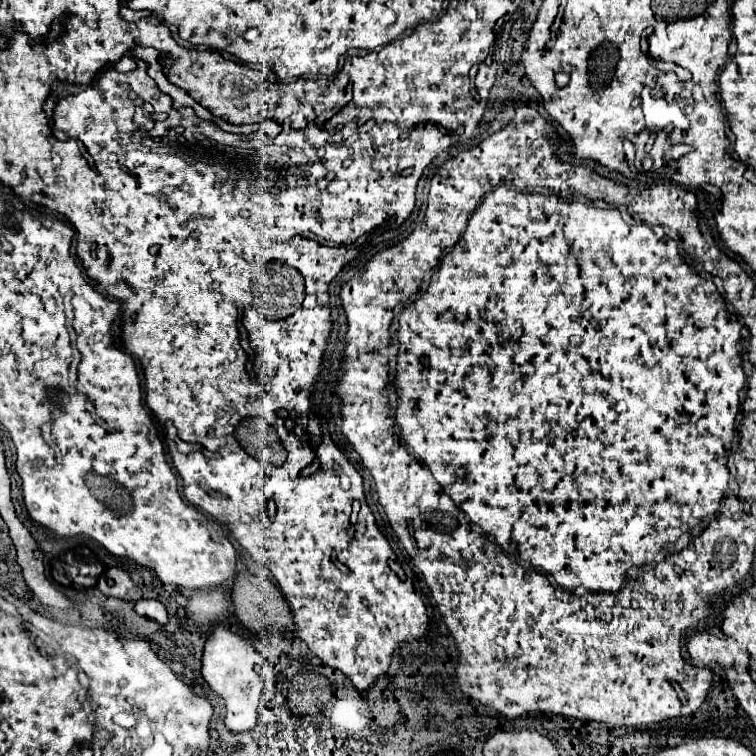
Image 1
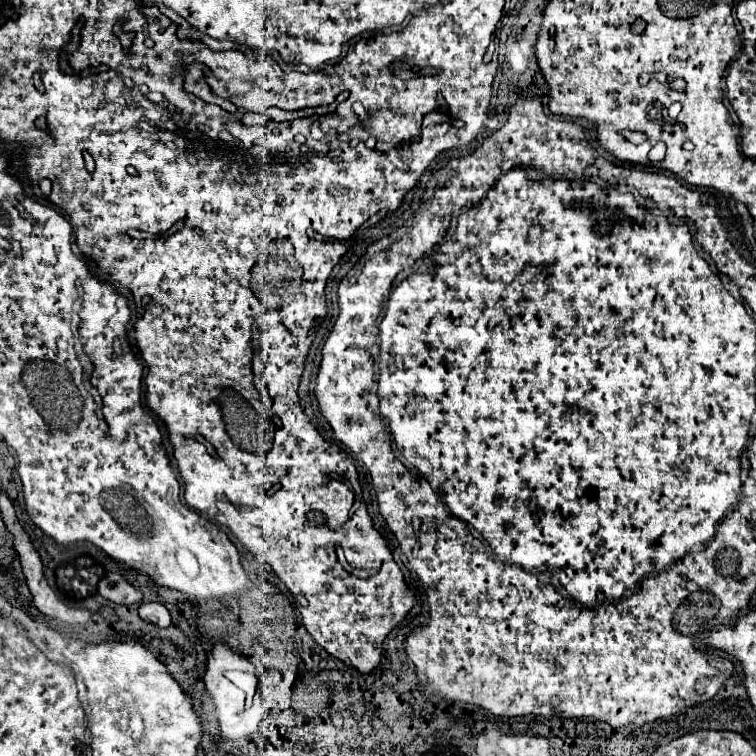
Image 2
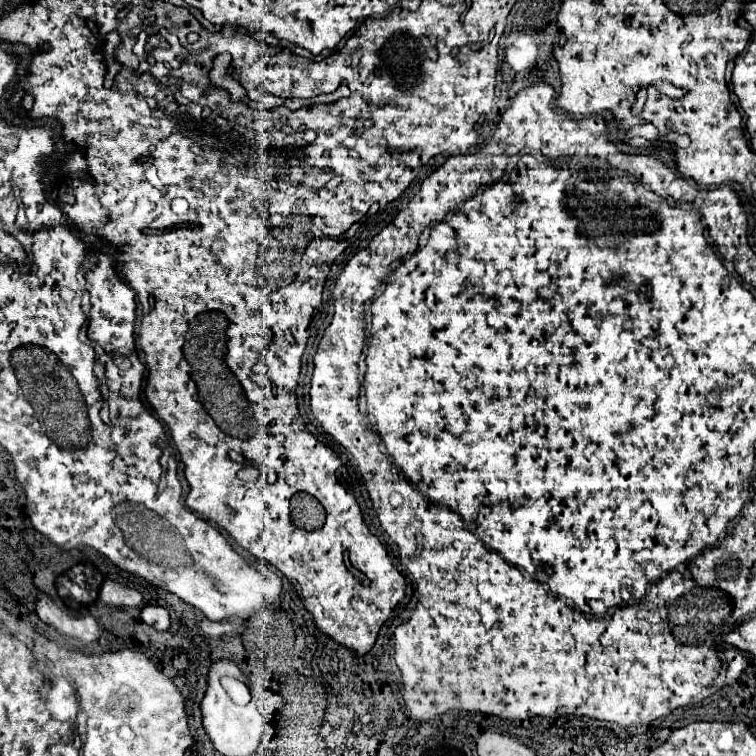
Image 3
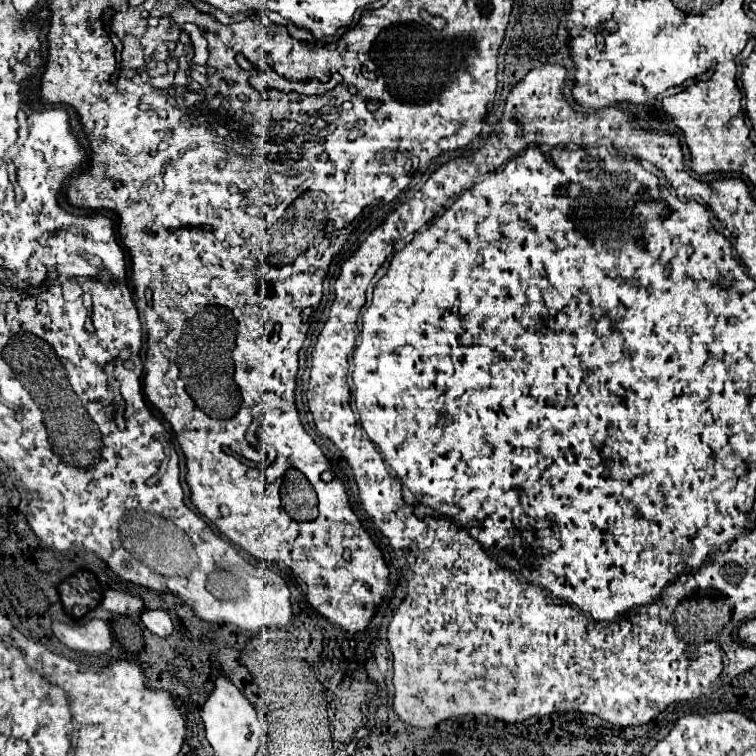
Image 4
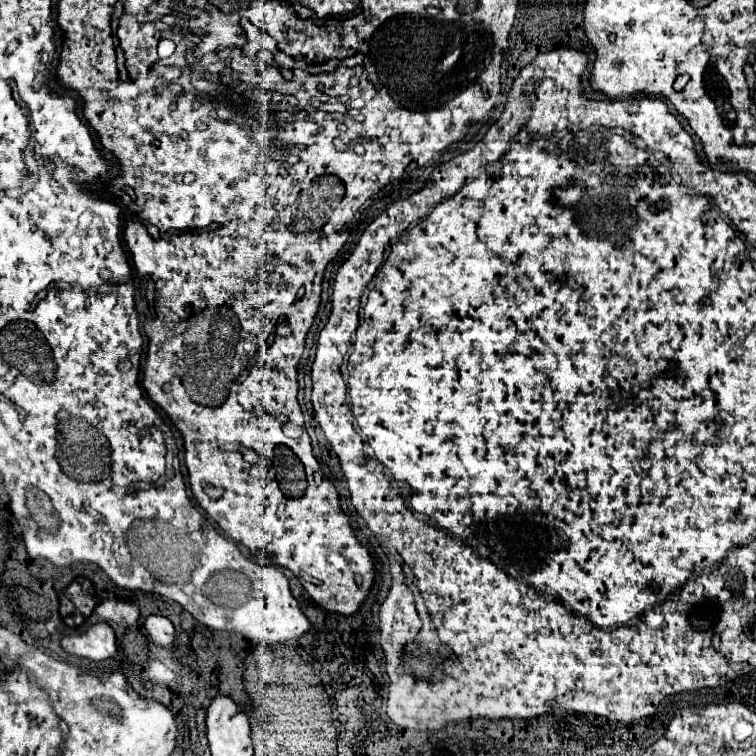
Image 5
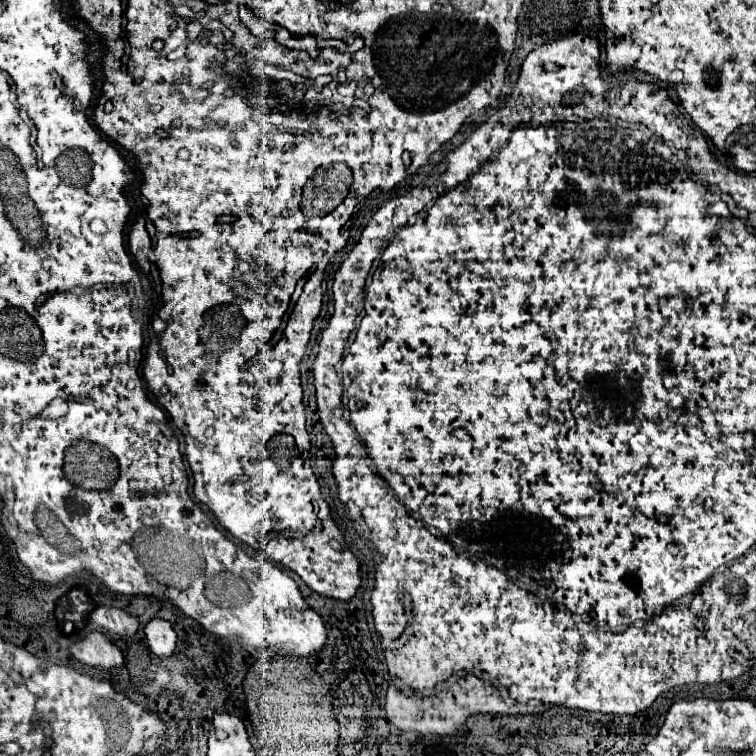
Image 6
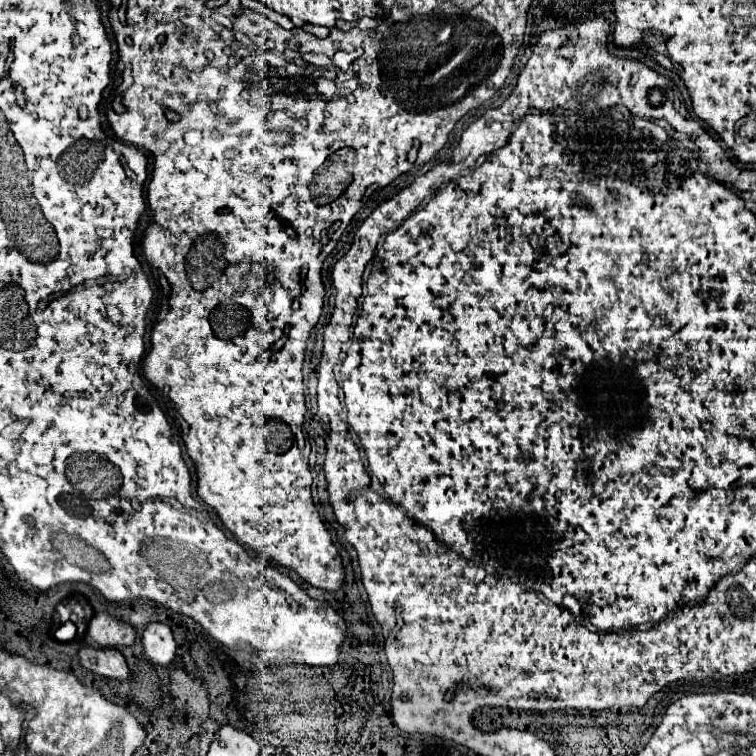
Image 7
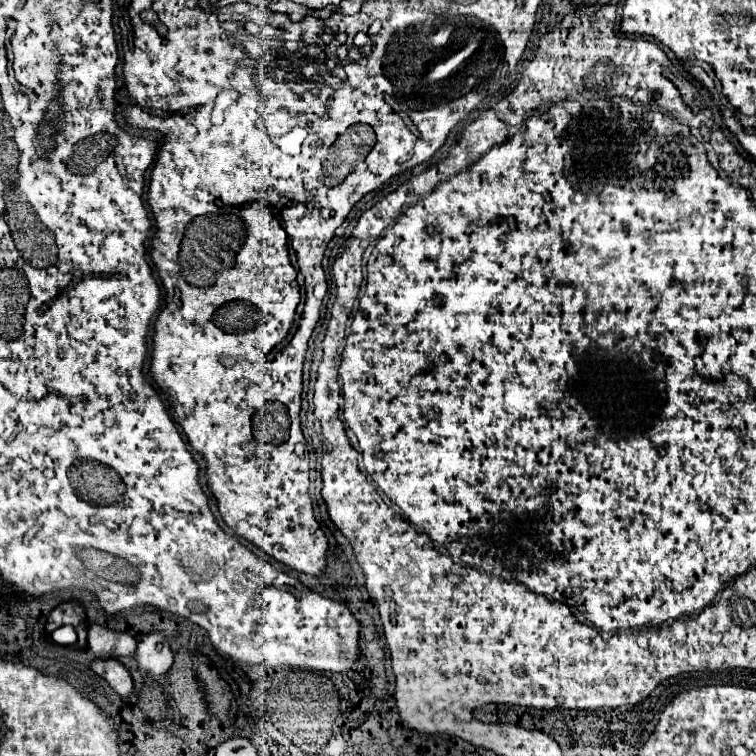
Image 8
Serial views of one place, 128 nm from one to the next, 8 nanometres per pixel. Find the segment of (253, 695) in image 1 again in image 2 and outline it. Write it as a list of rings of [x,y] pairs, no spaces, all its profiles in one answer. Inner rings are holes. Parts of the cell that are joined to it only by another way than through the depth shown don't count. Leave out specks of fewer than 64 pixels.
[[[216,644],[212,654],[208,656],[206,674],[204,674],[204,684],[206,684],[208,694],[214,700],[216,718],[218,718],[218,724],[220,724],[222,738],[226,738],[226,740],[244,740],[244,738],[250,738],[252,734],[258,732],[258,726],[260,726],[266,710],[262,706],[256,706],[256,704],[254,704],[254,708],[246,708],[246,700],[244,700],[246,694],[240,688],[236,688],[228,678],[224,678],[226,670],[250,670],[250,672],[254,672],[254,666],[248,660],[232,654],[228,646]]]

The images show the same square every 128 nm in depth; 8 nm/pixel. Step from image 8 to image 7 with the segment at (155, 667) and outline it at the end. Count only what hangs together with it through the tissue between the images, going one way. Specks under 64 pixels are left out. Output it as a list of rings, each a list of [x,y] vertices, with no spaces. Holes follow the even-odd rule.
[[[152,622],[142,636],[142,644],[144,644],[144,654],[150,662],[160,664],[160,666],[168,666],[174,660],[174,652],[176,652],[176,642],[172,638],[172,630],[166,624],[158,624]]]

